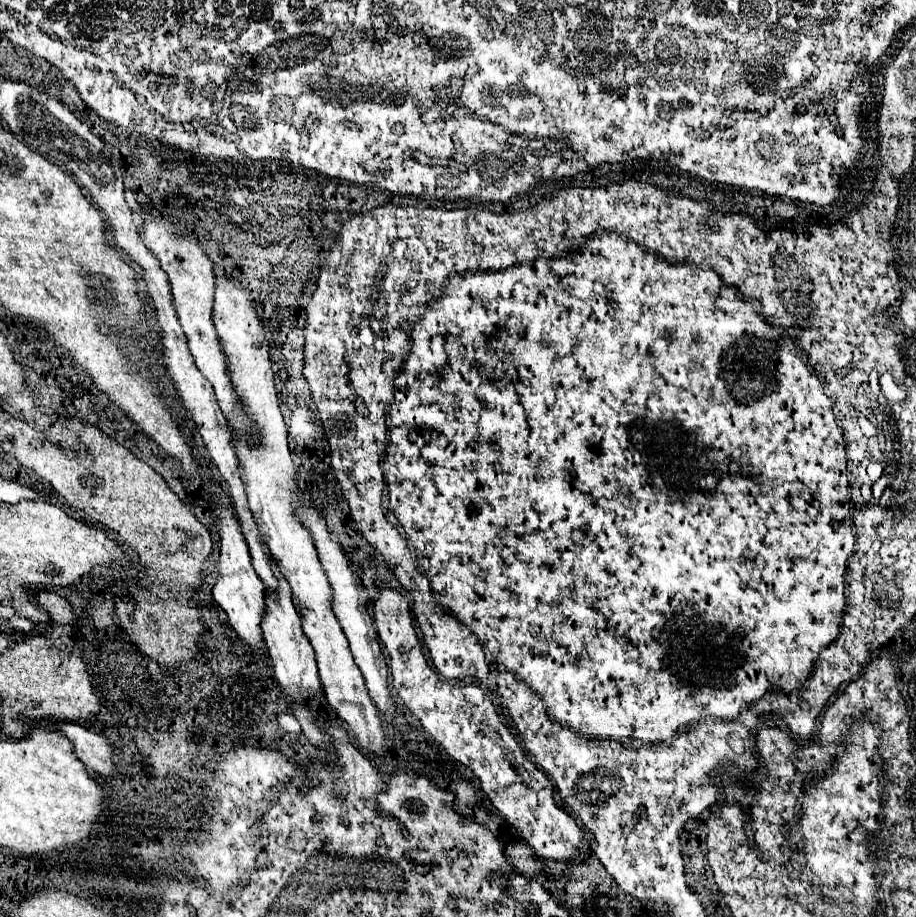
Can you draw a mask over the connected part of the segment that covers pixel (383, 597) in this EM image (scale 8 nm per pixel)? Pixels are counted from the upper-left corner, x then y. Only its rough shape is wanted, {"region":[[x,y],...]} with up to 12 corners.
{"region":[[378,583],[394,689],[492,805],[556,861],[582,841],[476,681],[428,665],[404,593]]}

